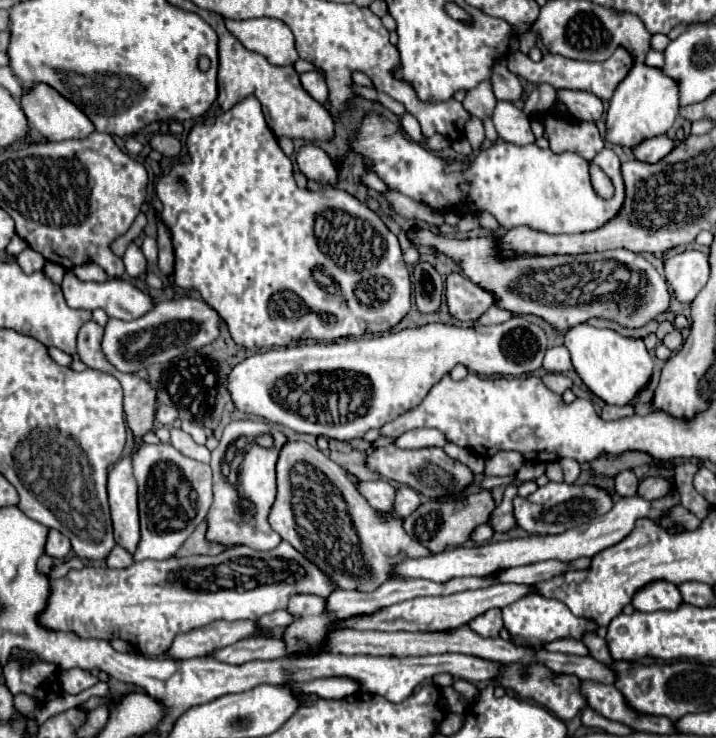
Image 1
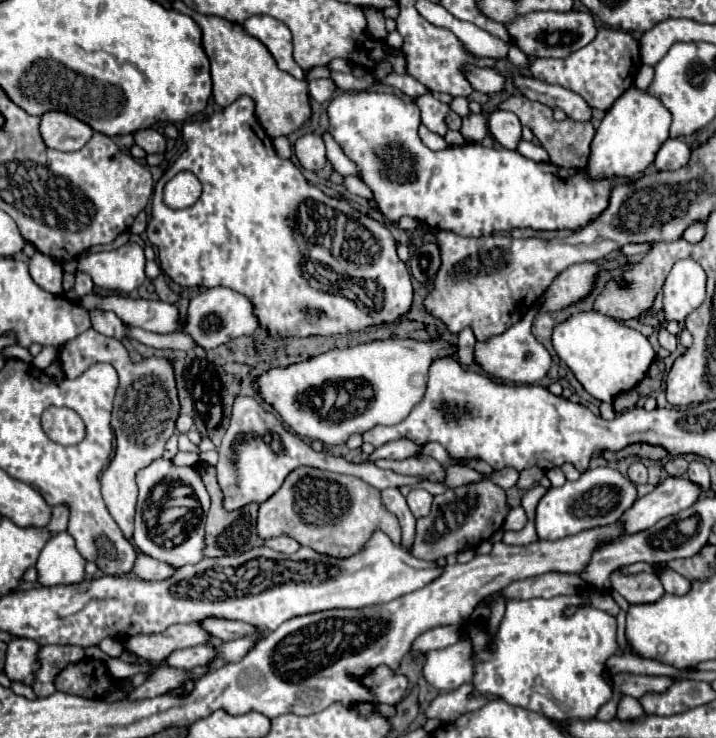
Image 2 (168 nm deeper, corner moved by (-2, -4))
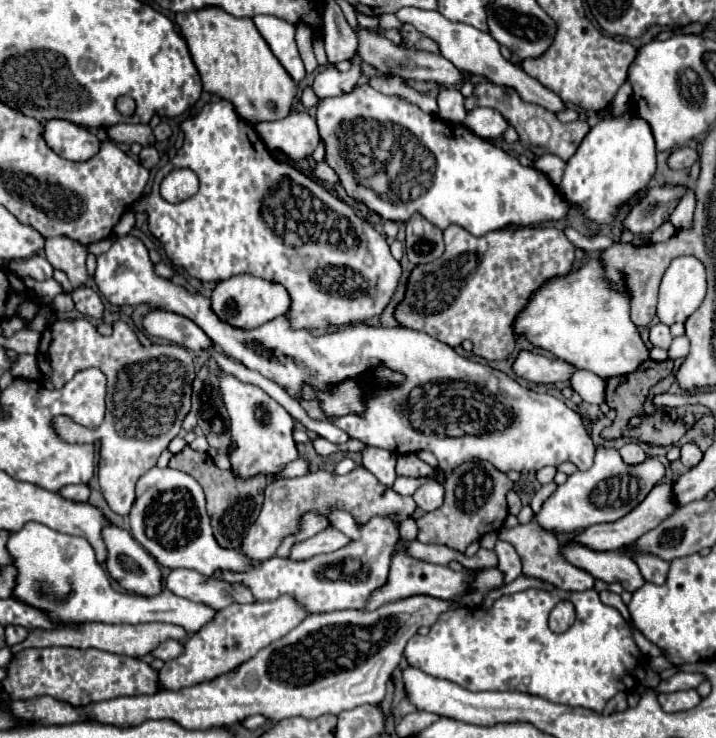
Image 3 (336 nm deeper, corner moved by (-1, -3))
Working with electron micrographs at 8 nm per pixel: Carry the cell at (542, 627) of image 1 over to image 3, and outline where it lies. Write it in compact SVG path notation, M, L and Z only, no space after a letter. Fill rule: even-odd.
M529 588L511 596L501 596L491 610L465 606L449 614L443 614L437 620L437 624L431 626L427 636L413 636L409 640L405 648L405 658L413 668L419 668L429 676L455 682L471 692L513 690L533 694L555 704L589 708L593 712L603 712L607 700L611 700L617 692L629 692L633 688L631 670L643 662L643 656L633 642L627 622L615 608L605 606L595 590L565 592L557 588ZM561 600L573 602L577 610L577 620L567 632L553 634L547 626L547 618L551 608Z

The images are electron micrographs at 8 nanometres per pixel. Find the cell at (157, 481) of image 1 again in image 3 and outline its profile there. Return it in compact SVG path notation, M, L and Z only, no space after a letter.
M151 468L137 480L137 500L129 514L133 538L167 568L191 568L209 576L215 570L247 570L251 560L237 550L217 546L211 534L209 514L205 510L205 494L199 482L173 468Z

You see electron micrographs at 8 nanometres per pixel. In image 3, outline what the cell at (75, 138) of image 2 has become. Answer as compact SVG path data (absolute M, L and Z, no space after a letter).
M49 120L45 124L47 146L67 160L87 160L99 150L99 138L87 128L69 120Z

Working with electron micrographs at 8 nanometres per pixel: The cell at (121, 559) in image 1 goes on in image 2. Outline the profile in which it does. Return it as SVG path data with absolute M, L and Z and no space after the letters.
M138 553L136 565L134 565L134 575L146 581L158 581L158 579L168 579L170 575L174 575L176 567L170 567L168 563L156 561L144 553Z

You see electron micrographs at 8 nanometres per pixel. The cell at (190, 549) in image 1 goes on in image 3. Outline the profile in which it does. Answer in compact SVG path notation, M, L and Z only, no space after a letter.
M189 446L175 454L169 466L187 472L205 490L207 512L211 516L215 538L241 538L241 534L245 534L245 530L249 530L249 526L255 522L263 504L263 488L267 484L265 478L251 478L249 482L241 482L241 478L233 478L231 470L219 470L207 452L195 452Z

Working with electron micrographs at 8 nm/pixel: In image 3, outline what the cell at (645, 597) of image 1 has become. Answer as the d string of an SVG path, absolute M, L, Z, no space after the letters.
M567 542L561 546L561 554L567 562L603 582L619 582L627 592L635 592L645 584L635 560L621 552L593 552L585 546Z

